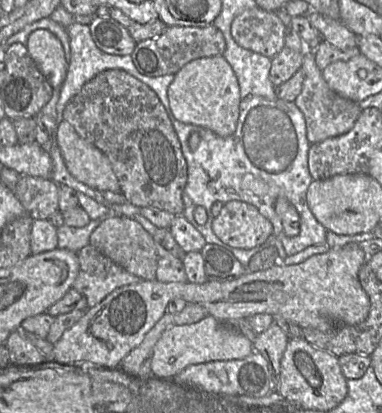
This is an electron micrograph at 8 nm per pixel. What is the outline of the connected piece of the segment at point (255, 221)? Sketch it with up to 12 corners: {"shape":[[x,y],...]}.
{"shape":[[231,200],[212,231],[231,247],[252,249],[273,235],[254,205]]}

